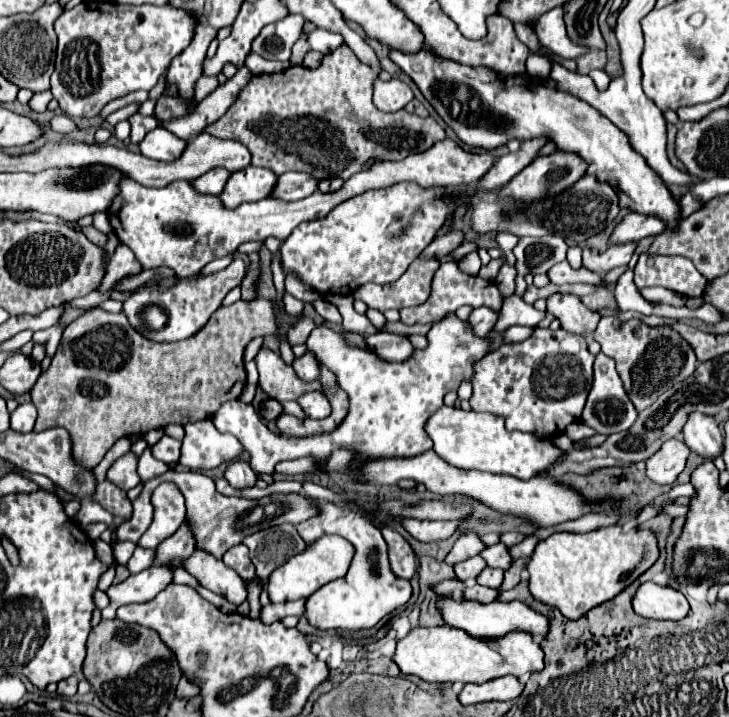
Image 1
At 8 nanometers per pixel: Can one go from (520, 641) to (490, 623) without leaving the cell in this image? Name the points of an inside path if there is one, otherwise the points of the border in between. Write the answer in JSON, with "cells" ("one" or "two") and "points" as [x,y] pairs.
{"cells":"two","points":[[445,625],[459,628],[465,633],[470,634],[470,636],[478,638],[500,637],[510,632],[524,631],[529,632],[538,639]]}

